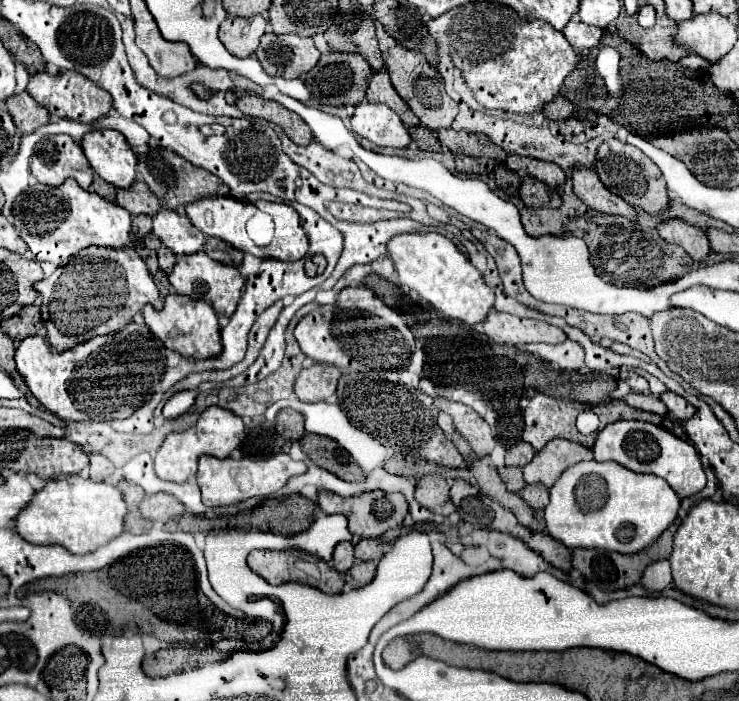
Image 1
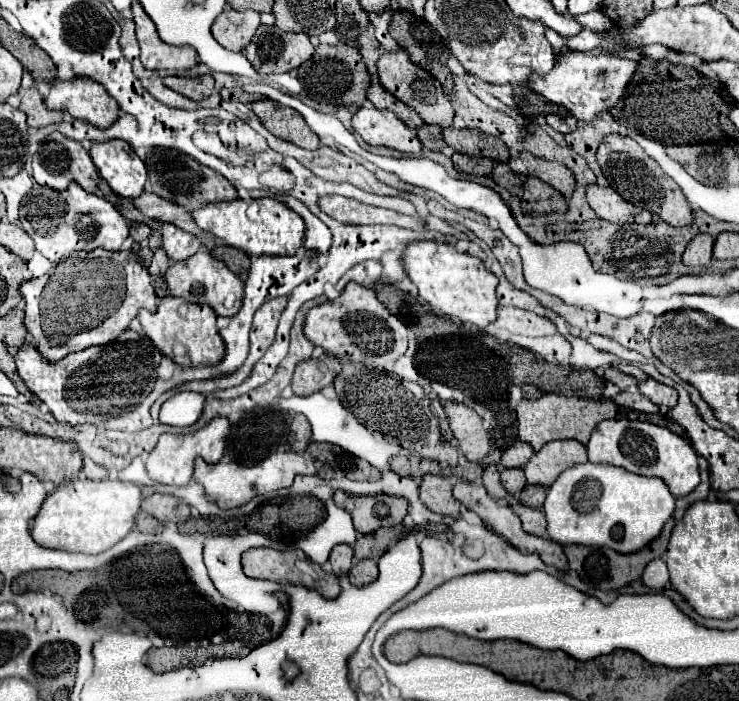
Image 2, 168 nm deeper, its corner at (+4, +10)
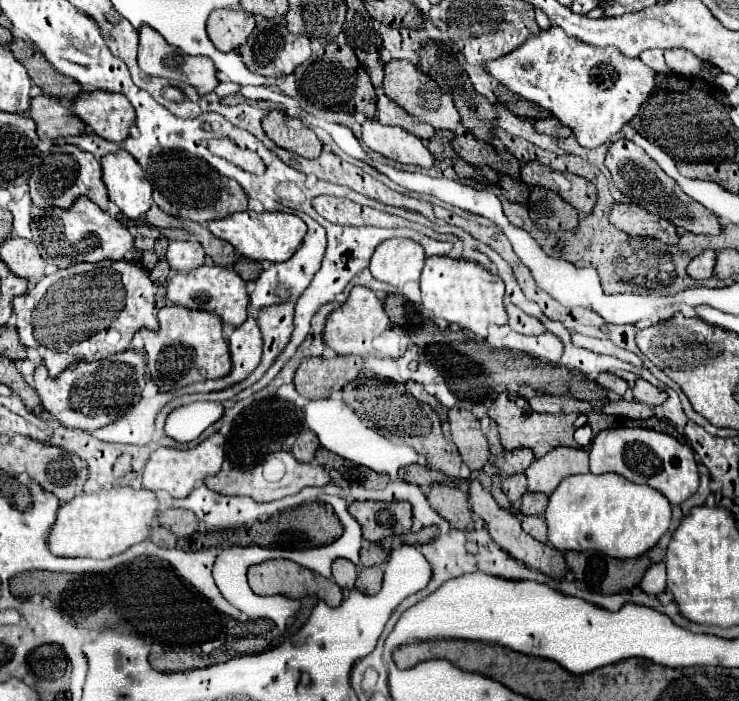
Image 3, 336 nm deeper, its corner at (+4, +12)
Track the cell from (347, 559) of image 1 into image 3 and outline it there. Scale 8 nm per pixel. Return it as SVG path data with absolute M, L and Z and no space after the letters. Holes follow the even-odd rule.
M337 558L337 560L333 562L333 580L335 580L343 590L355 588L355 578L357 578L357 566L355 566L351 560Z

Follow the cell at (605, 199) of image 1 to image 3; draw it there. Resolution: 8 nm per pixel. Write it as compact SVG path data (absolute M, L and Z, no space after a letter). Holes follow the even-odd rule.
M613 204L609 210L609 222L631 236L651 236L667 244L677 244L677 228L637 204Z

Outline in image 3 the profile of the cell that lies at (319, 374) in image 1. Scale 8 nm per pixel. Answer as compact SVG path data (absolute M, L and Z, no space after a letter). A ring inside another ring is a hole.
M335 356L331 360L325 358L309 358L303 360L301 366L295 372L295 388L301 396L309 400L319 400L319 398L329 398L333 390L341 390L349 380L353 380L361 372L361 358L355 356Z

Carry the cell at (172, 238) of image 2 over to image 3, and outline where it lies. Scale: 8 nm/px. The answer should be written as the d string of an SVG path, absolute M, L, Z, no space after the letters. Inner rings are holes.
M185 240L185 242L169 242L167 248L167 262L177 272L189 272L201 266L205 260L205 252L201 244Z

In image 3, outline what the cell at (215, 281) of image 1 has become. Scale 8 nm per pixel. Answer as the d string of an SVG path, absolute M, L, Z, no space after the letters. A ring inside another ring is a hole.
M203 264L193 272L175 272L167 280L167 298L173 304L181 304L195 310L209 310L217 314L225 324L239 326L247 318L249 294L245 290L245 280L239 278L231 268L221 268L217 264Z

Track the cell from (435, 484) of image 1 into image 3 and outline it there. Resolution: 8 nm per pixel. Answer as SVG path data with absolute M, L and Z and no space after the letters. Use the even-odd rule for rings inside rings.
M433 484L427 492L427 500L431 508L443 516L453 528L457 530L471 530L475 528L473 512L467 502L467 494L457 486L447 484Z

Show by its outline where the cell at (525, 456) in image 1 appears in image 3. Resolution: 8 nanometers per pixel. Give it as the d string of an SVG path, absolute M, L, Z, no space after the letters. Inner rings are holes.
M519 448L519 450L509 450L505 452L505 458L499 466L501 474L511 476L511 474L521 474L527 470L527 466L533 462L533 452L529 448Z

